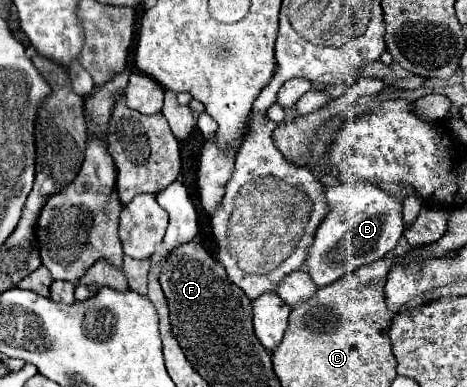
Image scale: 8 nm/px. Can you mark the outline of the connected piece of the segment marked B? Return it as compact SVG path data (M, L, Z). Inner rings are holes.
M349 183L325 189L325 199L331 207L315 233L305 269L317 287L331 285L335 279L383 259L405 231L403 201L375 183Z

